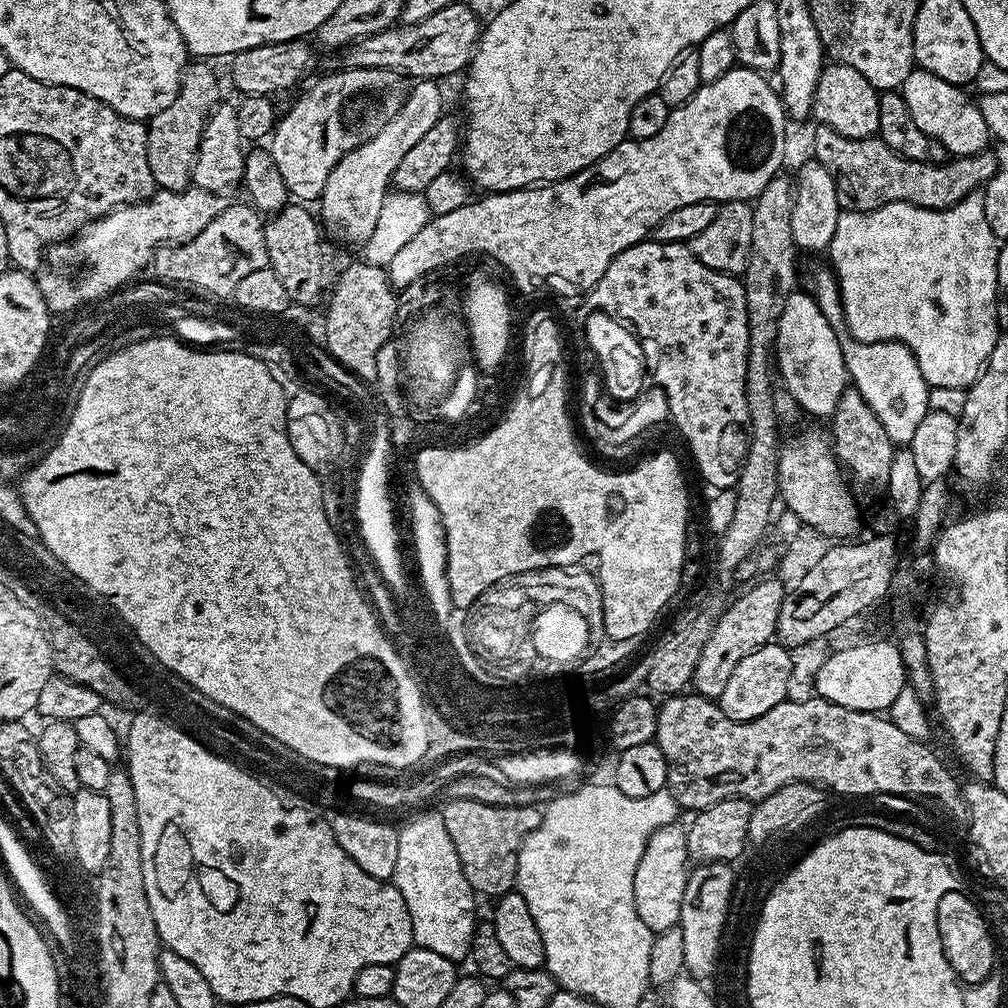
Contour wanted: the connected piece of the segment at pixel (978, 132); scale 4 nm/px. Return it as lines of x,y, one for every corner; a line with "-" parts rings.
922,67
913,70
902,85
902,95
906,106
910,106
915,124
922,129
922,134
930,134
930,138
942,142
952,158
973,156
989,147
986,118
982,118
979,103
964,92
967,91
961,85
946,82
938,78
938,74
930,74

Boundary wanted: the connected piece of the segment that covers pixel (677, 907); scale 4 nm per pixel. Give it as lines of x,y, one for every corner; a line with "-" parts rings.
673,822
654,831
645,846
634,876
634,896
638,916
652,933
677,927
681,916
682,897
688,881
690,857
685,829

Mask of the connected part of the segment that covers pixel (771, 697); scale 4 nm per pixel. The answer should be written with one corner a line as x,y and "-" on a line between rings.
769,642
758,650
746,654
746,658
742,658
738,666
734,666
734,671
722,690
718,701
722,714
726,714
726,718
746,722
766,714
766,710
774,710
774,706
789,699
788,687
792,684
792,656
793,653
779,642

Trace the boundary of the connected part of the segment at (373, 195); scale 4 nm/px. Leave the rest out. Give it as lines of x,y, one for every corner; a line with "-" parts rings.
419,79
414,86
407,91
398,114
370,142
344,155
330,172
319,205
322,212
320,218
327,235
329,233
342,242
356,246
362,246
370,238
378,224
397,164
444,115
444,96
439,87
441,85
435,79

